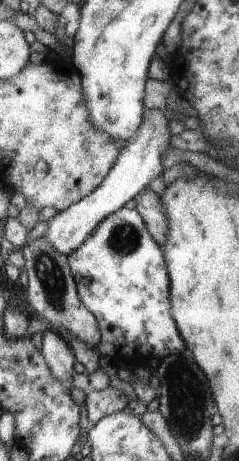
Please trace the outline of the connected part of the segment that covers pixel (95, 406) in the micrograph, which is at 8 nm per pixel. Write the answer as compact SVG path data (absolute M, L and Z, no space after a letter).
M111 386L105 390L86 391L83 404L85 404L91 426L97 424L105 415L122 412L130 405L128 397Z

